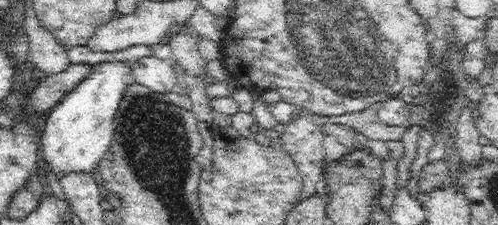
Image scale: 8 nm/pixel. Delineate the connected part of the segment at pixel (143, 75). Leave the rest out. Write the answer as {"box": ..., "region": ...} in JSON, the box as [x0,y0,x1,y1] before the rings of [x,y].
{"box":[131,56,179,93],"region":[[[154,56],[132,63],[131,74],[136,83],[160,93],[168,93],[179,83],[172,69],[172,61],[164,61]]]}

